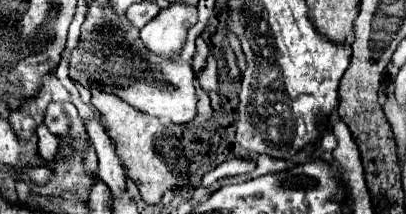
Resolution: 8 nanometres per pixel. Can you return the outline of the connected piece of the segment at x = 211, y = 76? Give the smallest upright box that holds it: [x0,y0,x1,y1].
[198,55,218,91]

